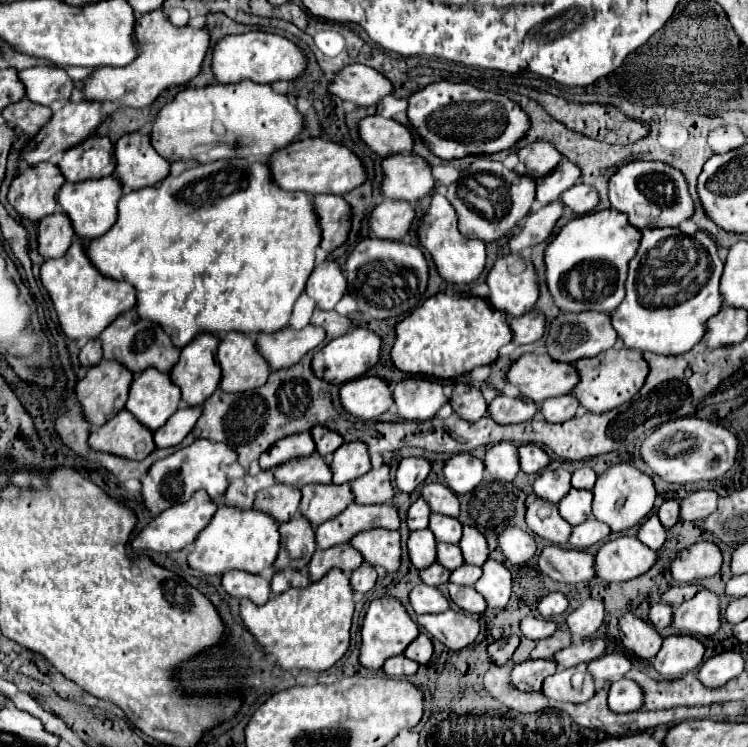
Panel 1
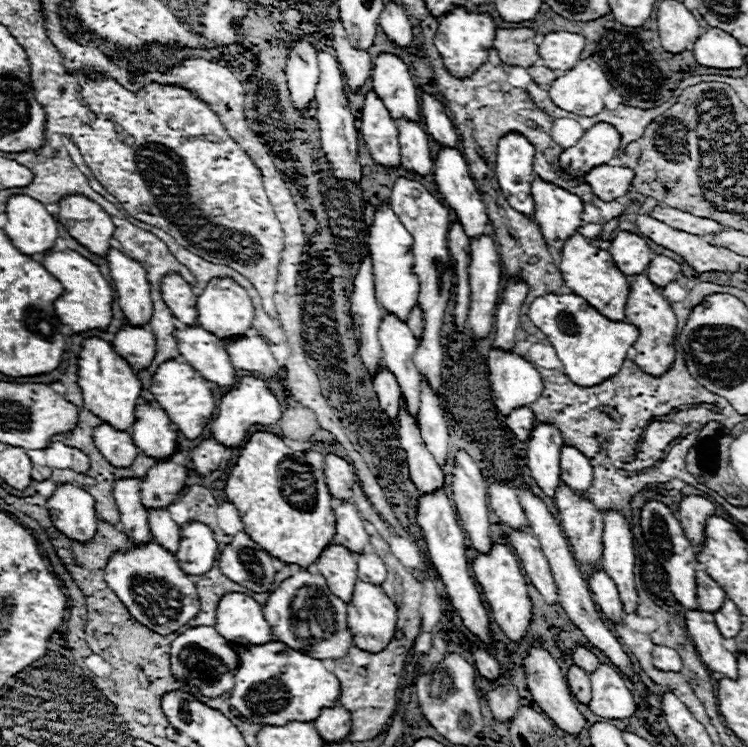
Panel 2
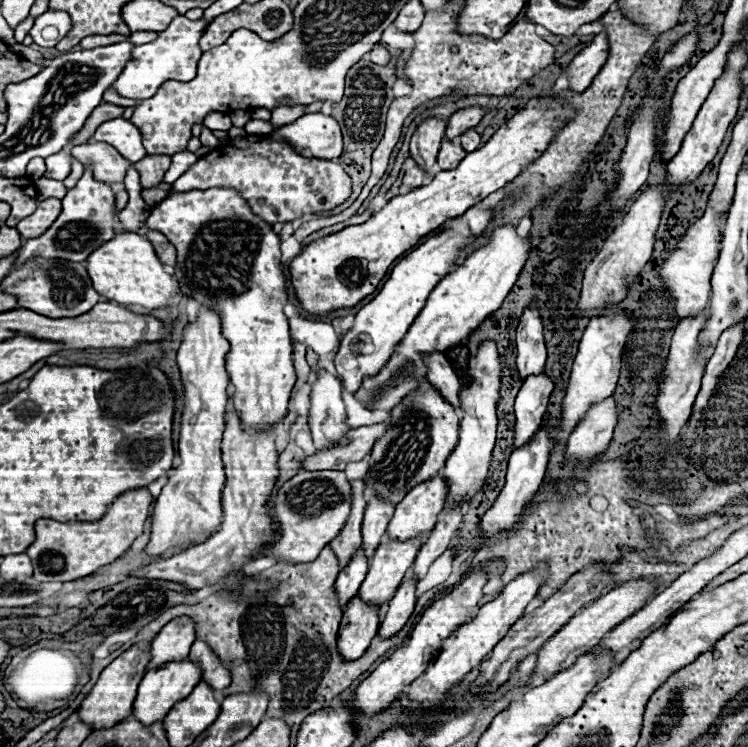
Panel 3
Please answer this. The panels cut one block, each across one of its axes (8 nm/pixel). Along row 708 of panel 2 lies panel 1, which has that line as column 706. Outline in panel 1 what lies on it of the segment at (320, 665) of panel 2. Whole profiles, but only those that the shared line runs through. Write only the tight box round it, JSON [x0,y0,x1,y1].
[612,228,724,354]

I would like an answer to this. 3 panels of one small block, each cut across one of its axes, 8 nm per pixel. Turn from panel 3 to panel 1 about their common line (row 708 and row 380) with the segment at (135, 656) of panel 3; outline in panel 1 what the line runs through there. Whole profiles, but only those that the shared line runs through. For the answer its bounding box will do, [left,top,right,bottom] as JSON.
[74,362,132,432]

